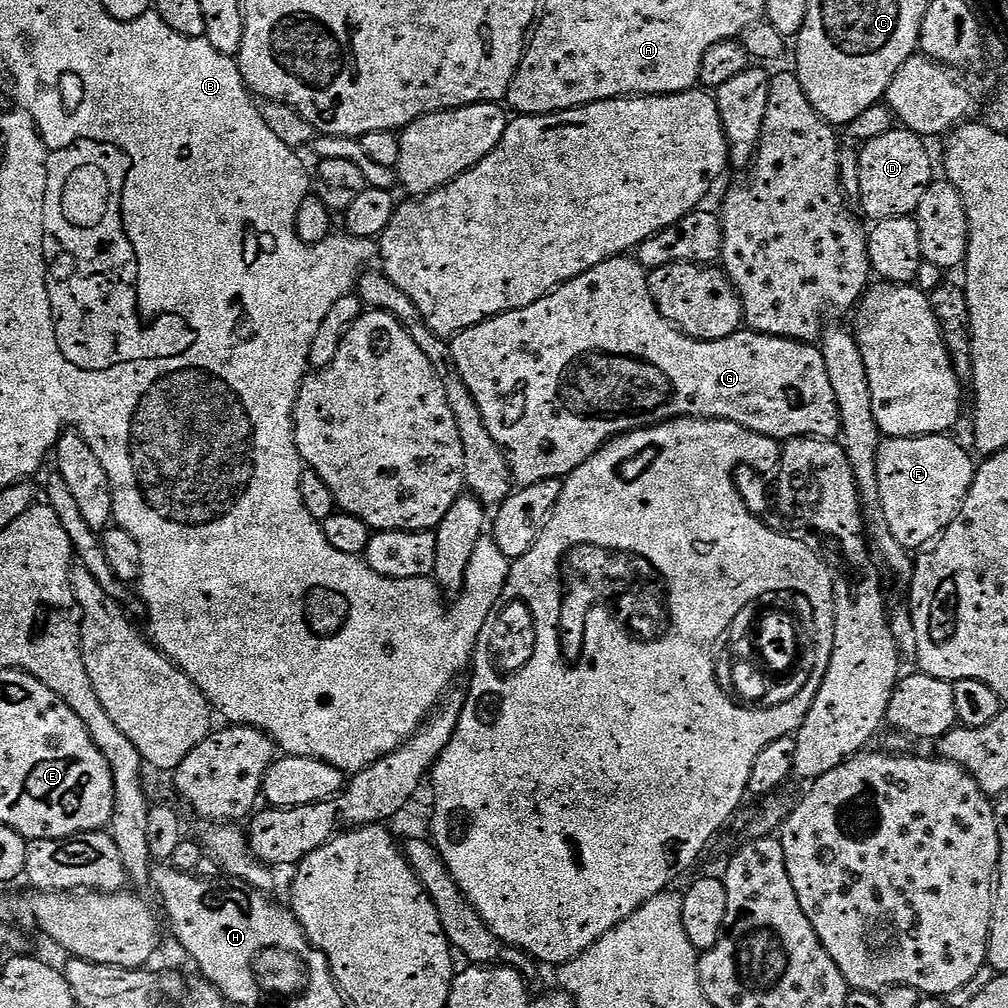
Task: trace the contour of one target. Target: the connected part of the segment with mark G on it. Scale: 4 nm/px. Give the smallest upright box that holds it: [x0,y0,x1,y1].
[450,255,840,486]

